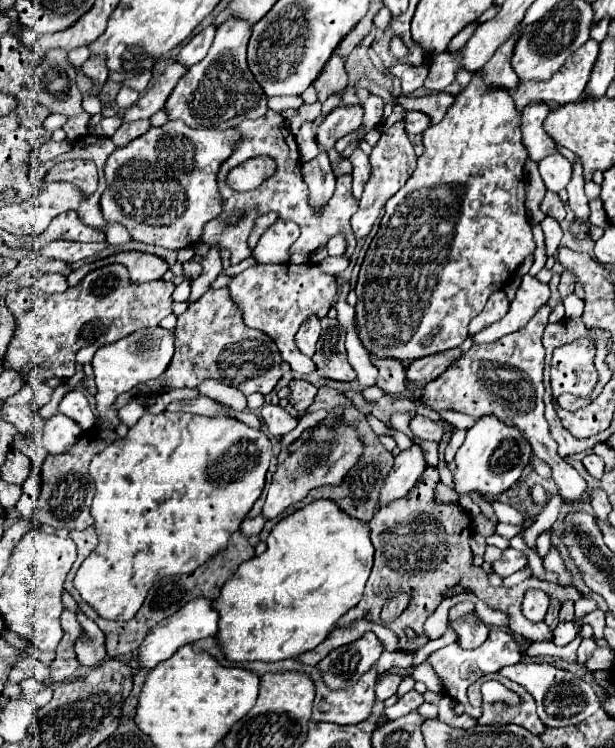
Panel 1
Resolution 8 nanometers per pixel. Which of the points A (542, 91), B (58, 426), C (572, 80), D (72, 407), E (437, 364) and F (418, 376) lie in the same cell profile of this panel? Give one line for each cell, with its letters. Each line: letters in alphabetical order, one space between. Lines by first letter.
A C
B
D
E F

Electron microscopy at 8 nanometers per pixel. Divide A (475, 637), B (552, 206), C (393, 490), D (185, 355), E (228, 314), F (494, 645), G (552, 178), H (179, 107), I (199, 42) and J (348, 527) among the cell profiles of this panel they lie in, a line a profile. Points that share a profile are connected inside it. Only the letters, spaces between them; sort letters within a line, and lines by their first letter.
A
B
C
D E
F
G
H
I
J

